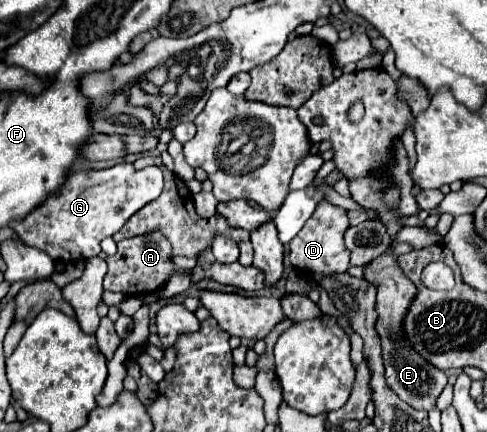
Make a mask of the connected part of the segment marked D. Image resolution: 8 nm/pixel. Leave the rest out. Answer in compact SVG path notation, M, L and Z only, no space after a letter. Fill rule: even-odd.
M321 202L317 206L317 210L313 212L313 216L305 222L301 232L289 244L291 264L295 268L307 272L315 282L321 282L321 278L325 278L325 276L347 272L349 258L351 258L351 252L345 248L345 242L343 242L343 234L347 228L349 228L347 210L333 206L329 202Z

